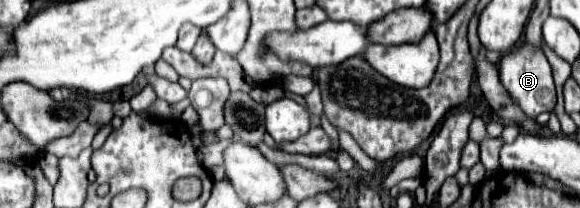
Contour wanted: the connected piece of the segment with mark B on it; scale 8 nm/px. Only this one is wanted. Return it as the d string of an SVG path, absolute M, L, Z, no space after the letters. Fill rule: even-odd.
M521 45L503 55L499 63L499 79L511 101L531 119L535 119L543 111L551 111L557 103L557 89L551 77L551 65L543 53L533 53L529 45Z

